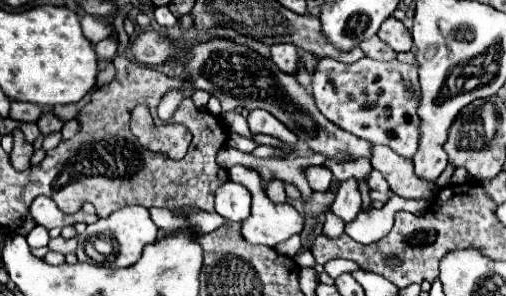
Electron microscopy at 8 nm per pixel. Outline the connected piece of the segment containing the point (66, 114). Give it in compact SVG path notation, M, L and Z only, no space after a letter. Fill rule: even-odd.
M91 92L79 102L79 104L65 104L65 106L53 106L53 114L59 118L59 120L63 120L63 122L67 122L67 120L73 120L75 118L75 112L87 102L91 98Z

